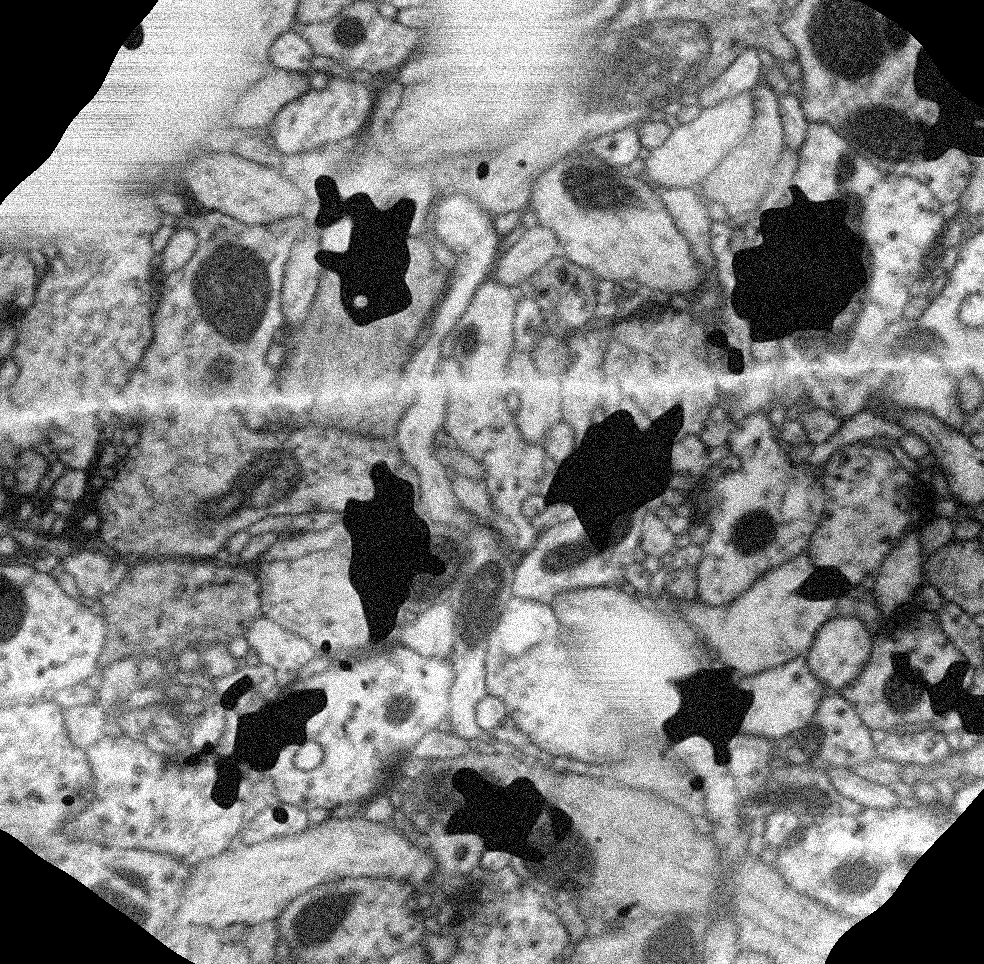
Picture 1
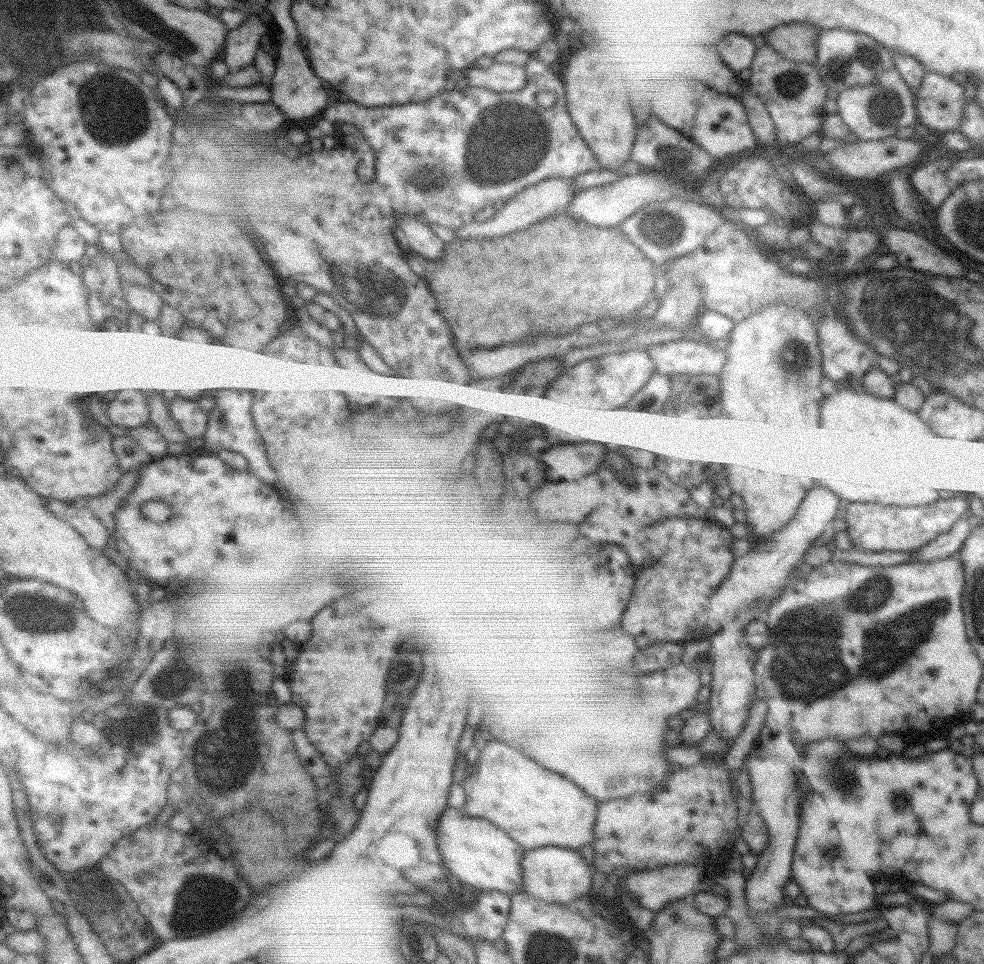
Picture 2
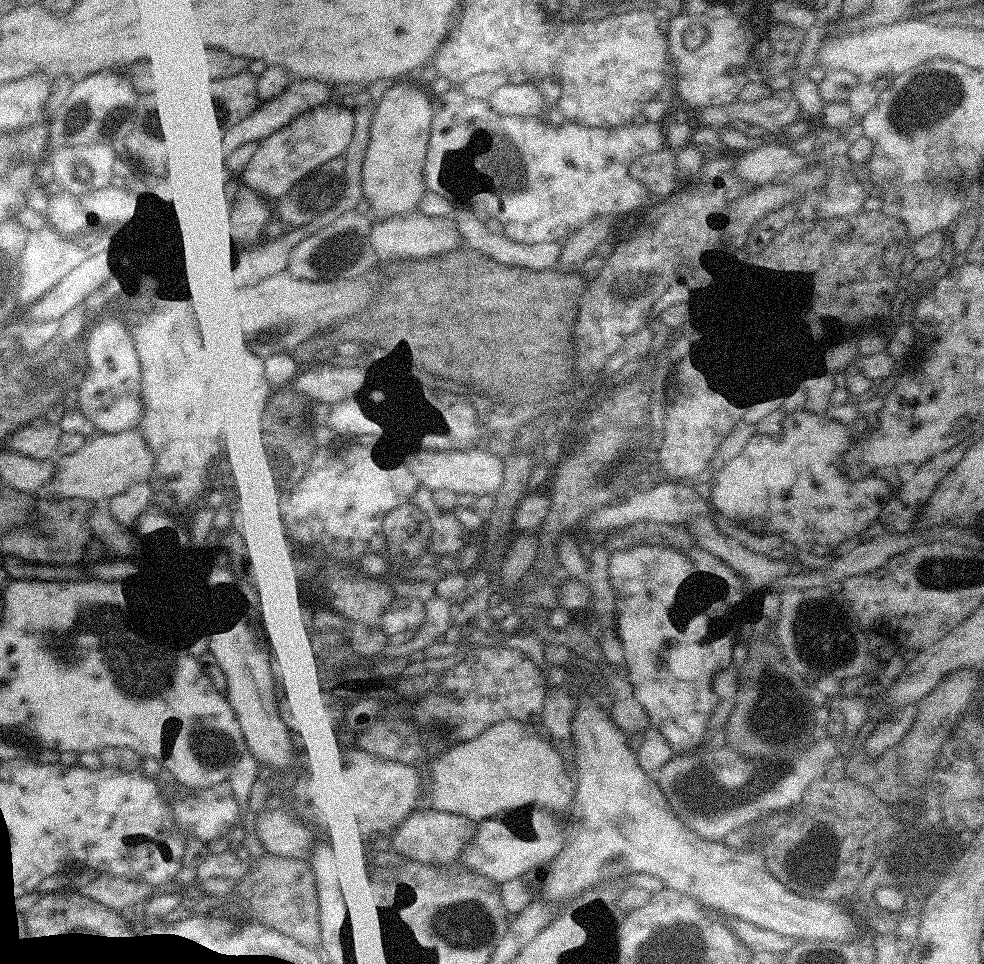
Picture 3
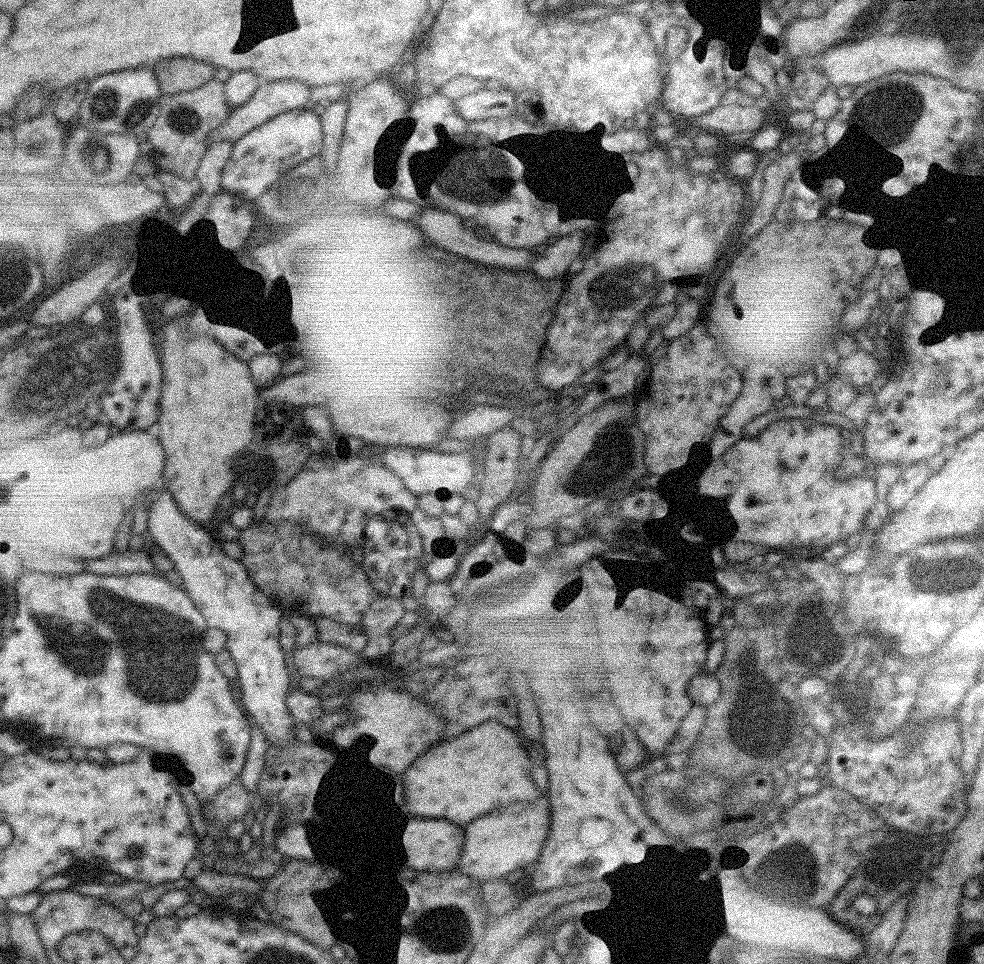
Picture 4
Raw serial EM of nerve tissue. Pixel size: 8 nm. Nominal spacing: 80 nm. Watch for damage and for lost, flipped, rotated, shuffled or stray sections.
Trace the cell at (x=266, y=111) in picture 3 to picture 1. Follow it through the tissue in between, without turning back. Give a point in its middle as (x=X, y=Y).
(x=262, y=102)

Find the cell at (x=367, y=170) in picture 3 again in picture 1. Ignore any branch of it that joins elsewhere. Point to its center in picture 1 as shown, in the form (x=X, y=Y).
(x=247, y=190)

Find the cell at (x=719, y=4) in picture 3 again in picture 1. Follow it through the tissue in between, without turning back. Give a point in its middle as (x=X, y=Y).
(x=75, y=441)

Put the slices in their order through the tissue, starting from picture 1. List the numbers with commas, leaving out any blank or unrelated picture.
1, 2, 4, 3

